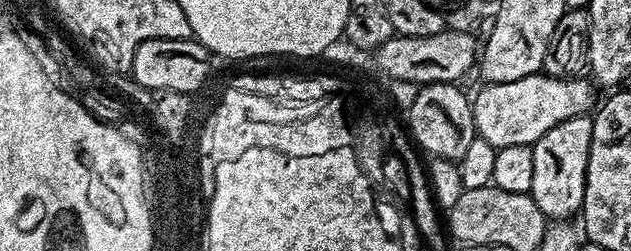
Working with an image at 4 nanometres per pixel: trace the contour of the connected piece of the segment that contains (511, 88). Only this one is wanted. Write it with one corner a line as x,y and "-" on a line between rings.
538,72
507,84
490,82
482,85
482,90
471,98
473,123
479,137
498,148
511,144
532,146
548,130
555,128
555,124
563,124
563,120
580,114
589,114
595,106
595,86
588,77
583,77
553,78
547,73

